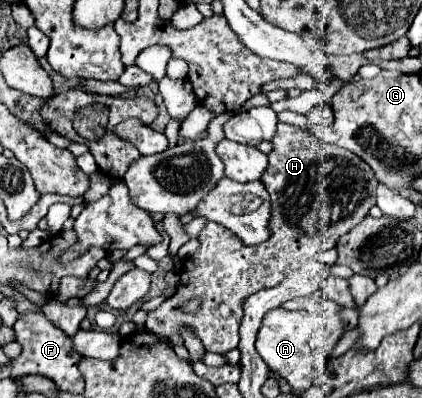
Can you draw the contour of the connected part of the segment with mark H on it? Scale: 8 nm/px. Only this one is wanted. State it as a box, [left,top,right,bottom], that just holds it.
[148,125,378,355]

